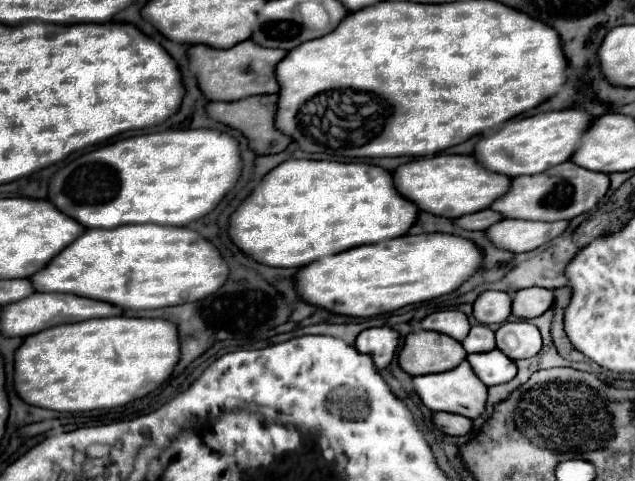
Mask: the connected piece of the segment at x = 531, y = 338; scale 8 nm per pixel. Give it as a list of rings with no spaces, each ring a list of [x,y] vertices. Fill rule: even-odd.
[[[519,321],[519,323],[503,323],[499,329],[497,329],[497,349],[501,349],[509,359],[517,361],[517,359],[529,359],[529,357],[535,357],[543,347],[543,339],[541,339],[541,333],[535,325],[527,323],[527,321]],[[507,333],[515,333],[517,339],[519,339],[519,347],[517,349],[509,349],[505,343],[503,343],[503,337]]]

